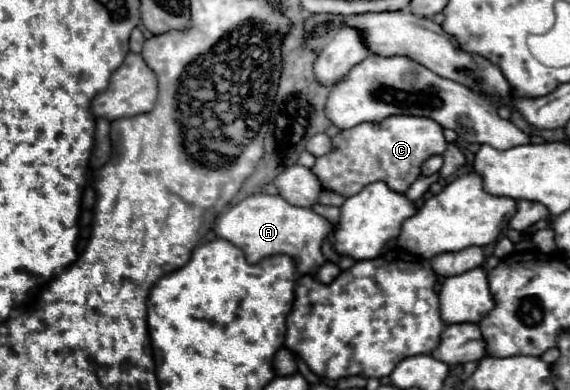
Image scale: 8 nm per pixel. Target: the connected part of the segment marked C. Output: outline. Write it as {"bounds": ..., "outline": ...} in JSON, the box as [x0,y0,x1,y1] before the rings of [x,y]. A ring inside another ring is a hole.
{"bounds":[312,116,448,198],"outline":[[[390,116],[380,124],[364,122],[354,128],[342,130],[338,136],[334,136],[334,144],[334,152],[316,158],[312,172],[320,178],[326,190],[338,192],[344,198],[358,194],[366,184],[378,180],[404,194],[408,186],[418,178],[422,162],[434,154],[444,154],[448,146],[444,128],[430,118],[418,116]]]}

